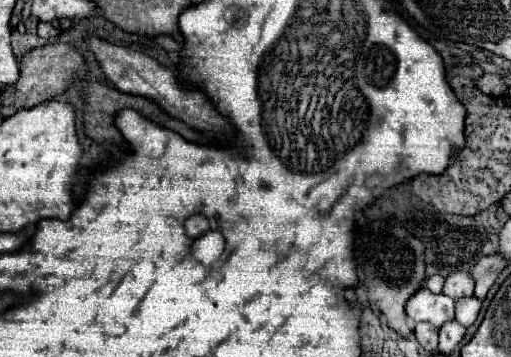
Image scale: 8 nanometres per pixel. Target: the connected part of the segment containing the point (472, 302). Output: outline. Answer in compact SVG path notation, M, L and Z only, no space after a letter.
M466 297L456 301L456 321L464 327L470 327L480 311L480 301L476 297Z

